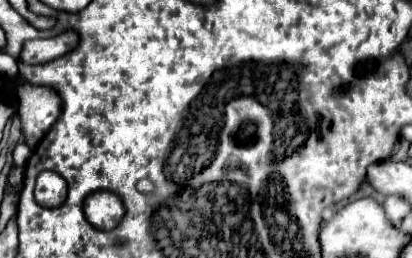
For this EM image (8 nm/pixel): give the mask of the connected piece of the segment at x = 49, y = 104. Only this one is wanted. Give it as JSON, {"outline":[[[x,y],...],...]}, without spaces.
{"outline":[[[22,85],[18,89],[18,117],[24,143],[34,149],[60,115],[60,99],[48,87]]]}

